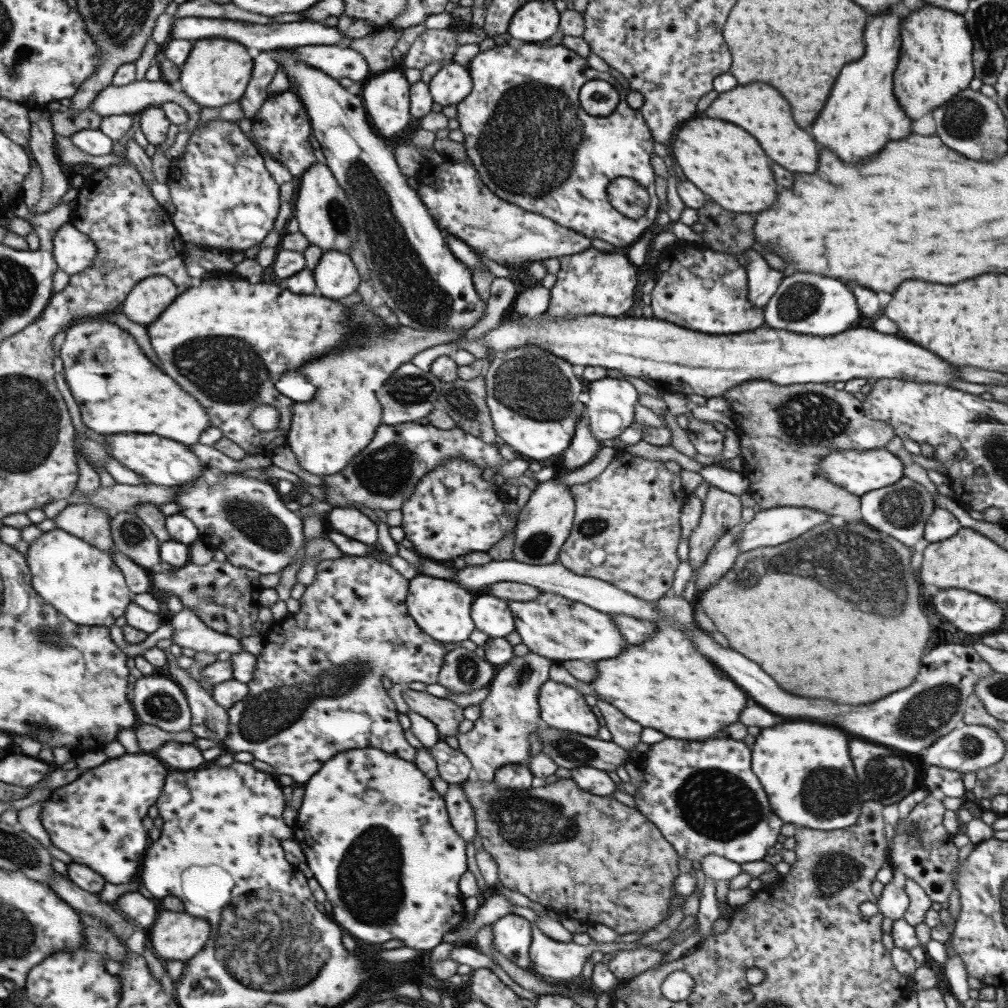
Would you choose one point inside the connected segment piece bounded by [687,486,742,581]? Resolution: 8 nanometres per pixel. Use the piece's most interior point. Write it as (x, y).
(720, 509)

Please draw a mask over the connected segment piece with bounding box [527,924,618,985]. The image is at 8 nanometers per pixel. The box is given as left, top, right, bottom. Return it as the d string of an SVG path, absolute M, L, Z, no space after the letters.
M531 924L531 936L533 939L528 948L530 968L527 969L543 980L553 981L559 985L564 985L569 980L572 982L572 978L581 975L583 964L585 964L585 957L590 955L591 952L599 950L602 953L608 953L618 950L618 945L615 942L596 942L593 945L587 946L577 945L573 941L557 942L539 931L533 924Z

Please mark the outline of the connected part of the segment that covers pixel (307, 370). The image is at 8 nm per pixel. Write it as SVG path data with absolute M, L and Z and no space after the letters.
M359 301L355 308L348 308L351 322L365 324L368 333L361 338L351 338L345 348L339 348L317 362L305 362L299 374L313 384L315 396L309 402L296 402L291 406L290 427L286 445L296 456L298 465L321 478L340 471L350 458L362 451L371 440L381 422L381 406L375 398L375 388L381 388L385 378L403 363L409 362L417 352L436 344L458 340L466 330L415 330L403 325L385 327L383 320L371 308Z

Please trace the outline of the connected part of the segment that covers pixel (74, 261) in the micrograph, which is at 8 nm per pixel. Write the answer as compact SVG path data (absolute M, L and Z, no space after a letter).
M65 221L53 233L52 257L57 268L68 275L81 273L93 261L95 245L88 236Z

